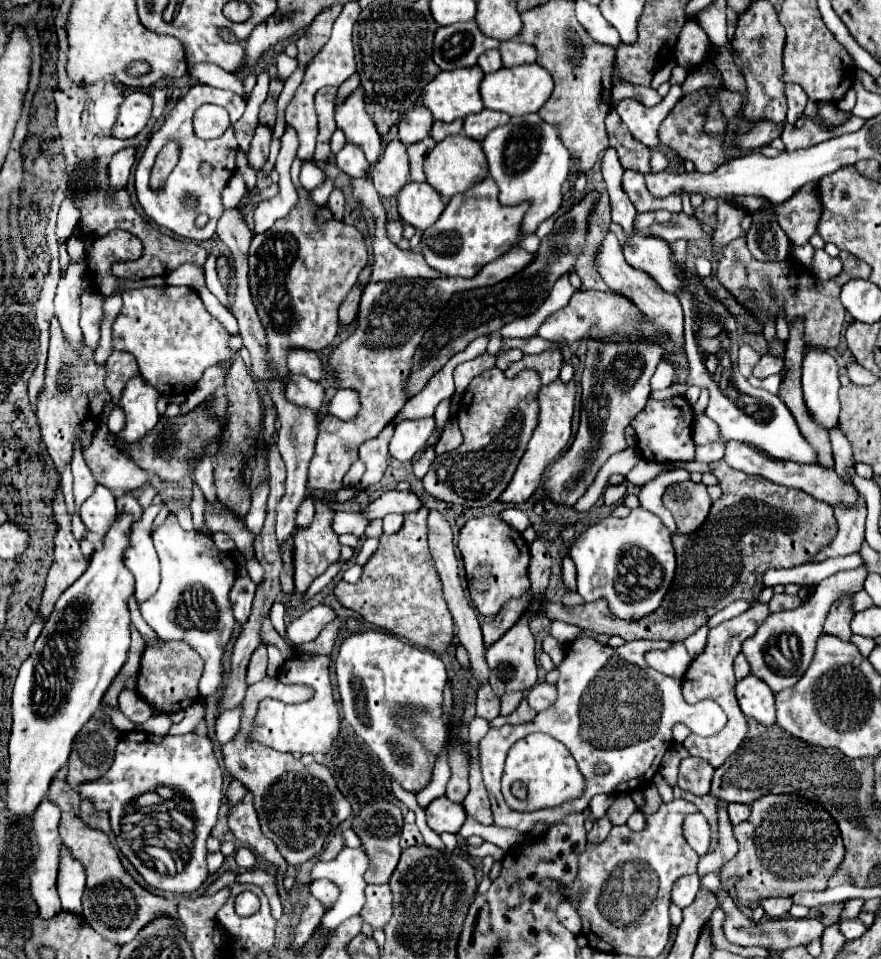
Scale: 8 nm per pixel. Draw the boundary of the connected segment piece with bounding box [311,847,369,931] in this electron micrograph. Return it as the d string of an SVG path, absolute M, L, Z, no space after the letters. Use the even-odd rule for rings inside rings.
M345 847L333 861L317 861L317 863L313 865L313 869L311 869L311 877L313 877L313 879L321 879L321 877L331 879L331 881L337 883L339 889L341 889L341 895L339 895L335 907L333 907L329 913L325 913L323 919L321 919L321 923L323 923L327 929L331 929L331 931L337 929L343 921L347 921L347 919L353 917L353 915L359 915L359 911L363 909L363 905L365 905L365 887L367 887L363 875L365 875L367 867L369 867L369 857L367 857L367 853L365 853L361 847L359 847L359 849Z

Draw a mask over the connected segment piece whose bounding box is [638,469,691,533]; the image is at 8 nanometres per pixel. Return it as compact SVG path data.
M677 469L677 471L667 471L667 473L661 473L657 475L655 479L651 479L649 483L645 483L638 495L639 505L643 509L647 509L651 513L657 513L661 517L661 521L665 523L665 527L673 533L675 531L675 521L671 517L671 513L663 507L661 503L661 497L663 497L663 491L671 485L671 483L677 483L677 481L685 481L689 479L691 471L685 471L685 469Z

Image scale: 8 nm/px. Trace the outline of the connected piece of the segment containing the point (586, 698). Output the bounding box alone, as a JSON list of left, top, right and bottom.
[479,637,727,833]

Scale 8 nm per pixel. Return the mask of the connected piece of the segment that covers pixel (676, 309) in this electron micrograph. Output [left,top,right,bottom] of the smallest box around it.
[597,233,685,349]

